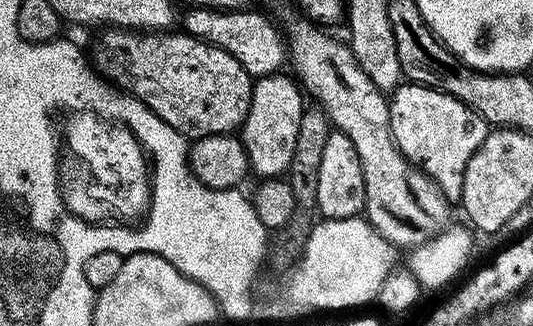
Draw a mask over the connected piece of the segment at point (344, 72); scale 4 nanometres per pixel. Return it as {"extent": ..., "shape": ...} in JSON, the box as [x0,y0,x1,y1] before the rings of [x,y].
{"extent":[286,17,453,249],"shape":[[[296,17],[296,20],[289,25],[288,31],[286,27],[286,47],[290,52],[290,63],[296,66],[295,78],[311,98],[312,95],[316,98],[313,100],[328,115],[331,126],[337,131],[346,133],[346,137],[350,137],[350,141],[354,141],[354,150],[358,152],[358,161],[362,161],[362,177],[366,185],[364,211],[367,222],[375,229],[380,238],[385,239],[397,249],[419,247],[427,239],[439,235],[445,227],[449,226],[451,219],[448,218],[451,217],[453,208],[445,199],[444,194],[436,188],[434,181],[428,178],[420,168],[408,162],[408,158],[398,150],[396,143],[392,140],[390,109],[388,108],[389,96],[377,88],[374,81],[362,71],[349,44],[331,39],[324,31],[327,30],[321,29],[311,19],[303,17]]]}

